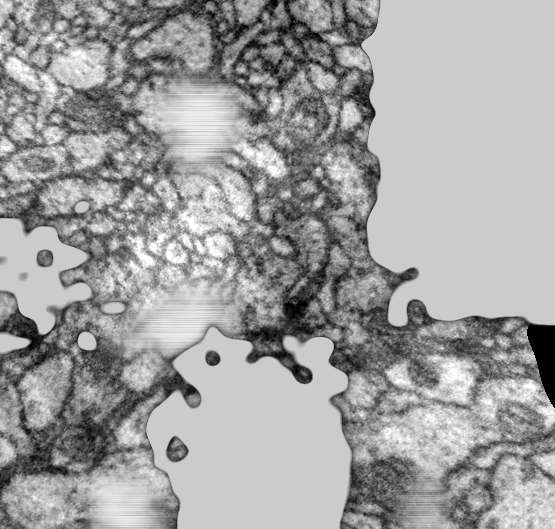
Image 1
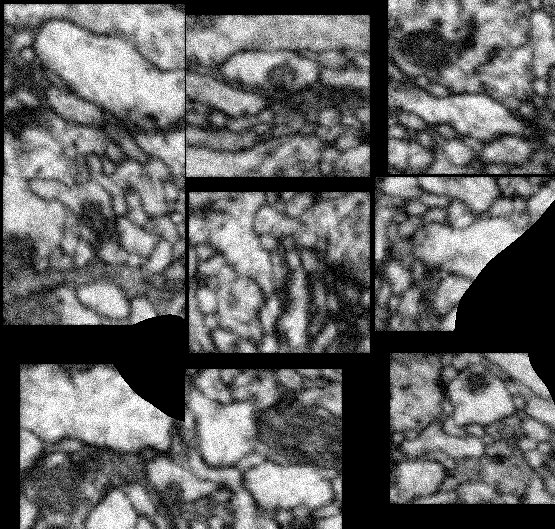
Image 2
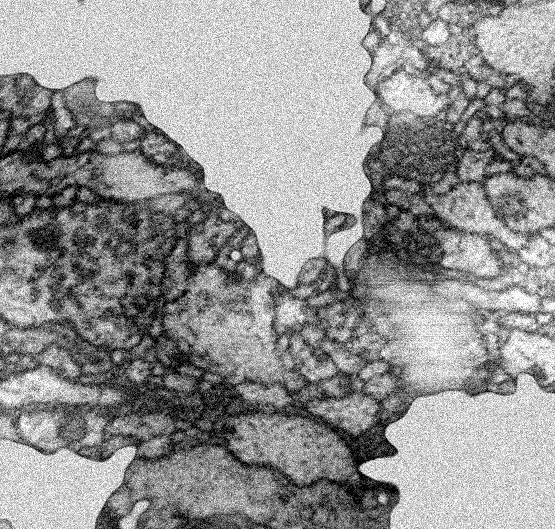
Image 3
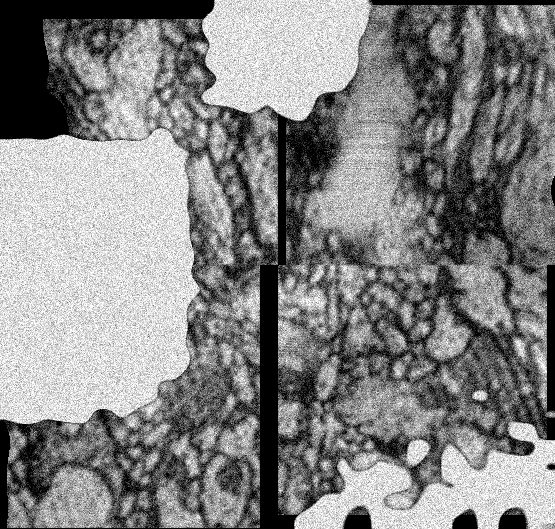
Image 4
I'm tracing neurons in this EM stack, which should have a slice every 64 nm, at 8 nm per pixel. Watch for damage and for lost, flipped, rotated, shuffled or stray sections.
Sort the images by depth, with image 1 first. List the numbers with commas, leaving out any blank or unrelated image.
1, 2, 3, 4

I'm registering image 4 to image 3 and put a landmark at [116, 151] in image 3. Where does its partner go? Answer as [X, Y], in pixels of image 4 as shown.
[237, 124]

